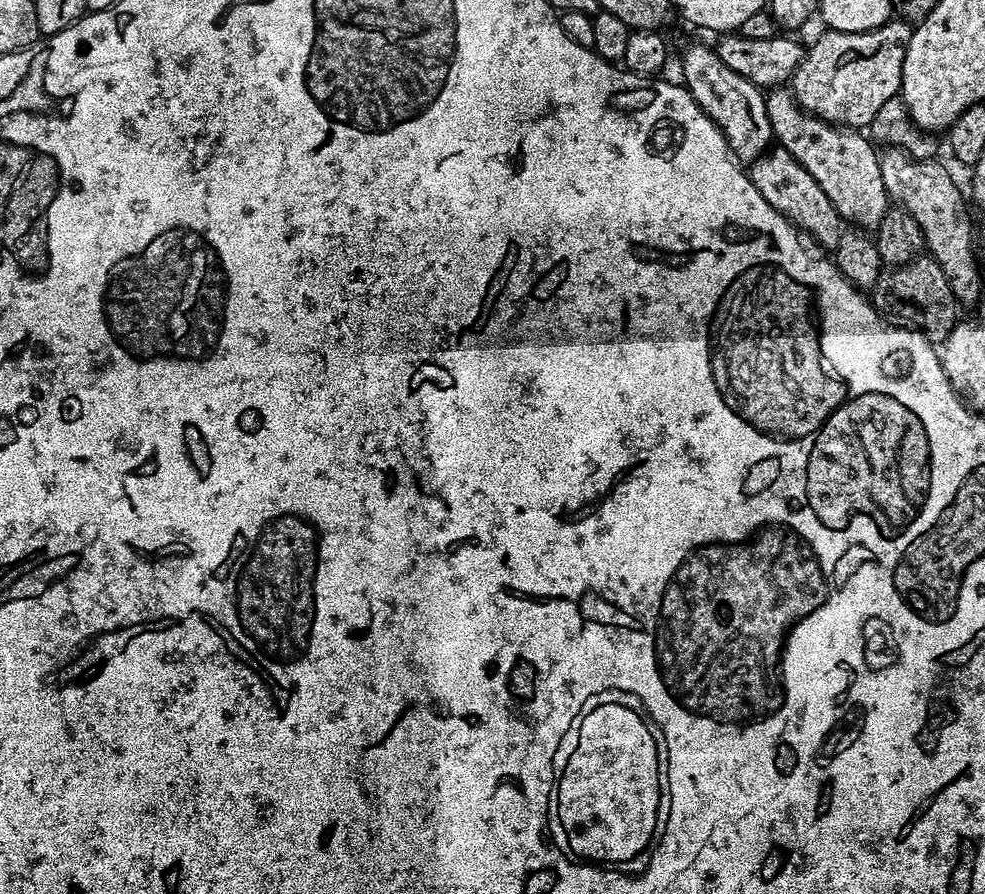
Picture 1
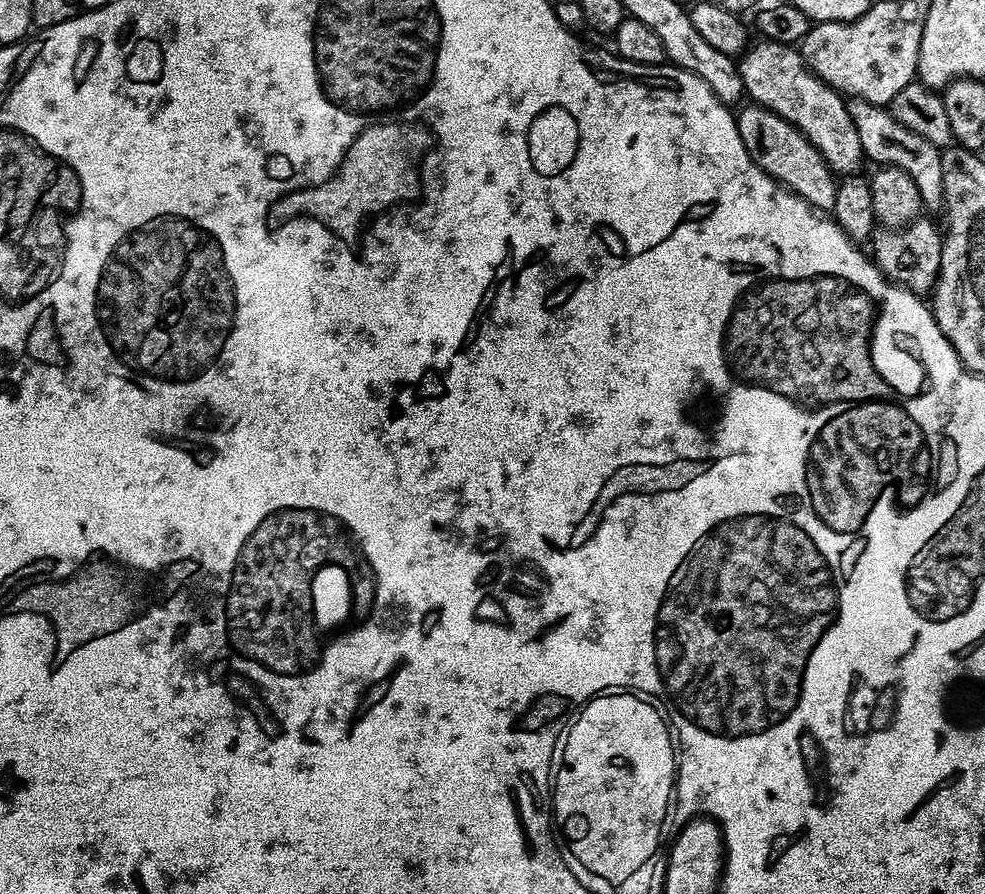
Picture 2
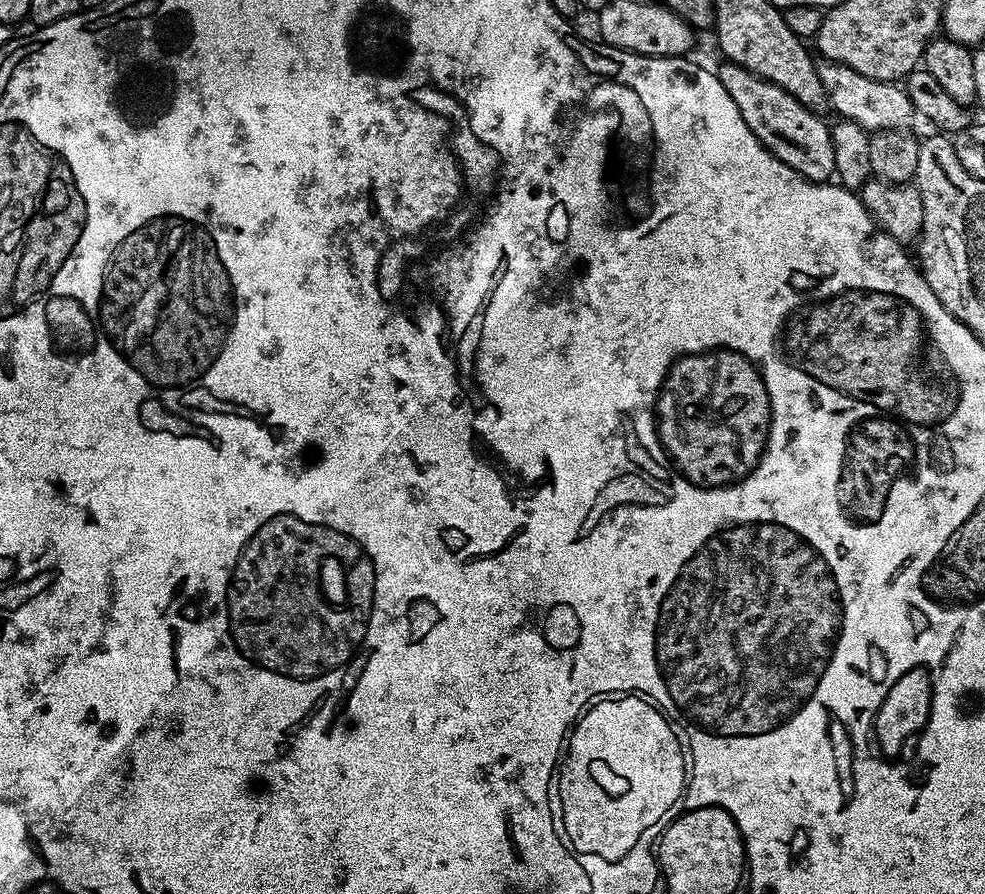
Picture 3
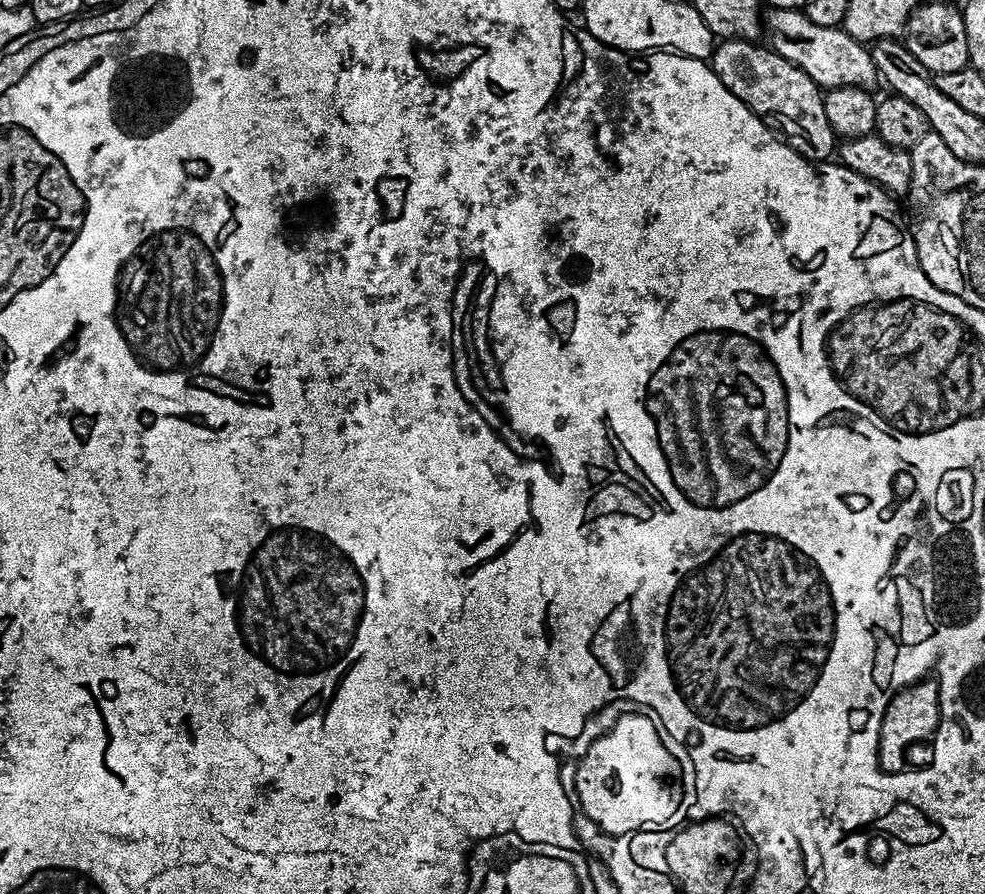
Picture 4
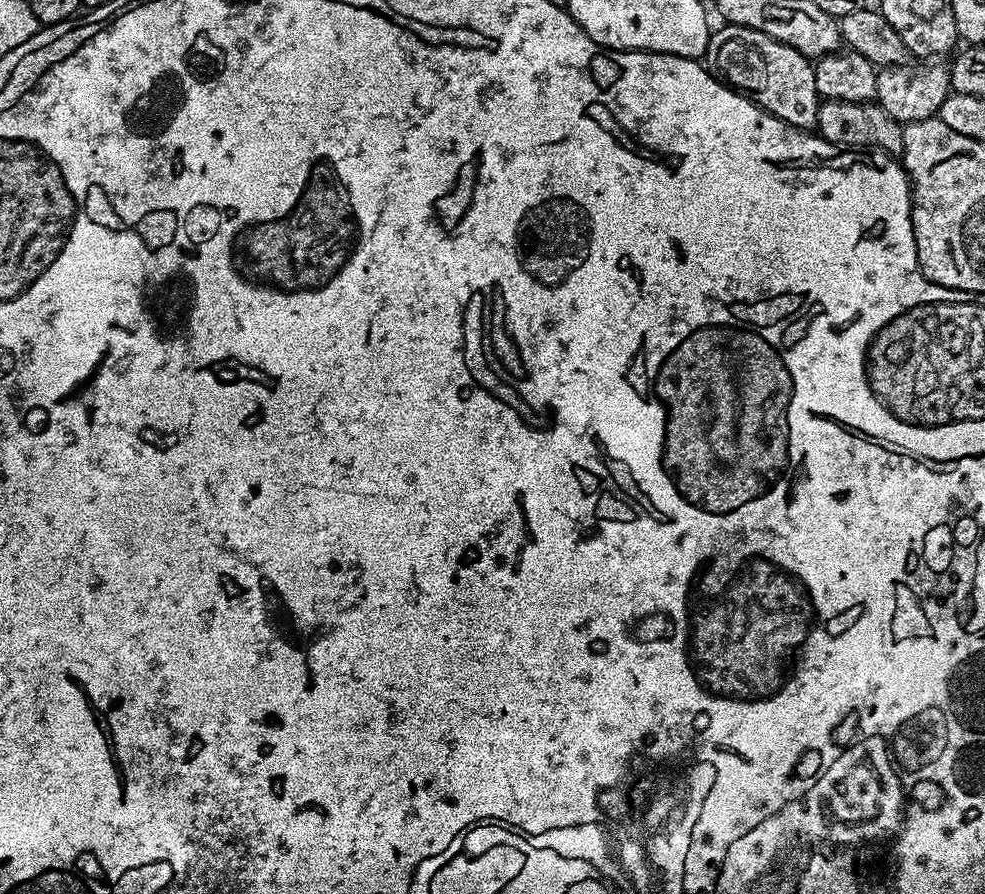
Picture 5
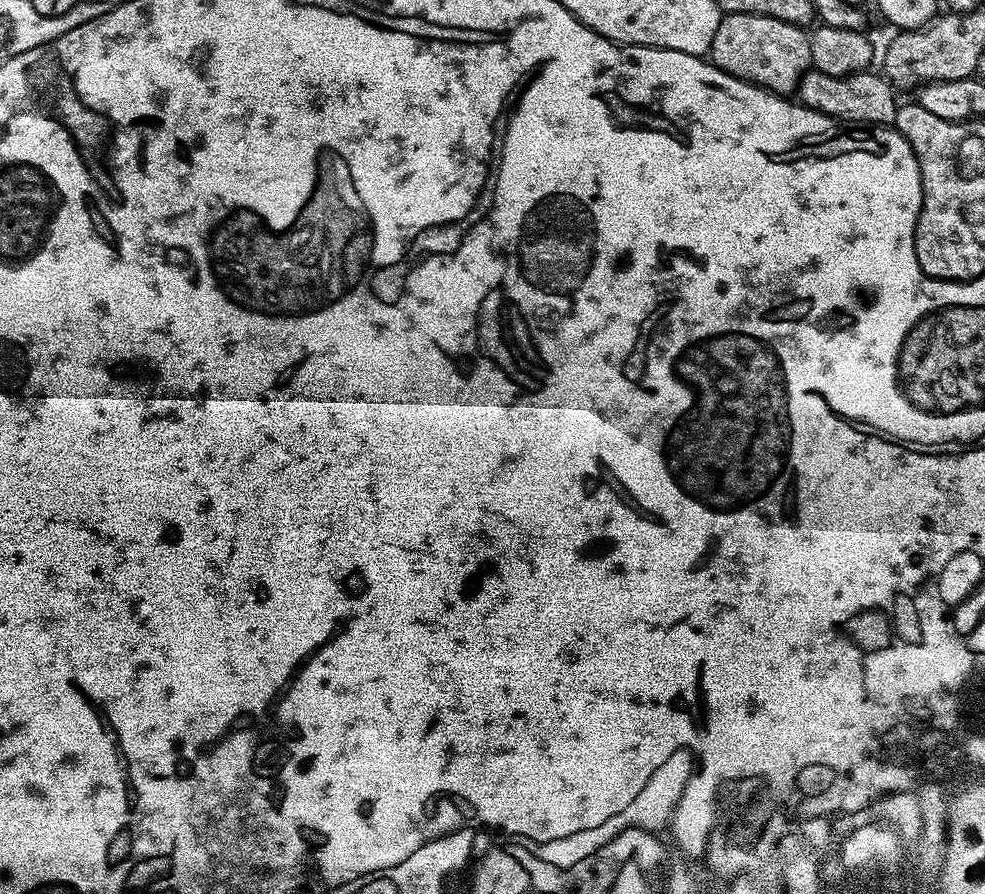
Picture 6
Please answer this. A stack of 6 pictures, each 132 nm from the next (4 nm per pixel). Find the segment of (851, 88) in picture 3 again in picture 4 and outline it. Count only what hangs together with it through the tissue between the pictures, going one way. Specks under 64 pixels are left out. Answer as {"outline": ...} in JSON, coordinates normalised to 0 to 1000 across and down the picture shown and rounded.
{"outline":[[[784,9],[775,15],[774,31],[778,37],[778,45],[780,40],[779,48],[784,57],[801,67],[806,74],[813,76],[835,101],[843,98],[876,98],[881,101],[886,97],[885,93],[890,93],[891,82],[884,57],[872,45],[863,43],[863,38],[859,38],[856,30],[830,29],[829,26],[822,25],[818,16],[810,9]]]}

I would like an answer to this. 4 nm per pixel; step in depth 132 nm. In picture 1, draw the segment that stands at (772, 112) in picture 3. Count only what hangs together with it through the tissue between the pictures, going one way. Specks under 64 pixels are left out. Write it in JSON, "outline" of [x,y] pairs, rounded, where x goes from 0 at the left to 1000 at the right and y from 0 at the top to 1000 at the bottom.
{"outline":[[[791,163],[781,164],[780,169],[762,185],[761,196],[770,217],[790,235],[817,265],[825,264],[835,276],[848,280],[855,258],[855,247],[851,235],[847,235],[847,226],[839,221],[835,208],[826,204],[818,190],[810,181],[810,177],[802,173],[798,167]]]}

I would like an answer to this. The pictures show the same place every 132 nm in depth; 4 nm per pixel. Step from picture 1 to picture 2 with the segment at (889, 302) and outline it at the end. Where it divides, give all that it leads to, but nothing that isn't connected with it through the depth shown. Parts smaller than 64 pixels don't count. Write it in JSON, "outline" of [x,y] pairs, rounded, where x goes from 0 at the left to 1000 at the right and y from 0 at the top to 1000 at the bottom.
{"outline":[[[935,244],[917,257],[890,254],[883,265],[884,273],[884,290],[907,318],[916,318],[931,329],[942,329],[949,323],[950,313],[954,310],[958,265],[948,247]]]}

